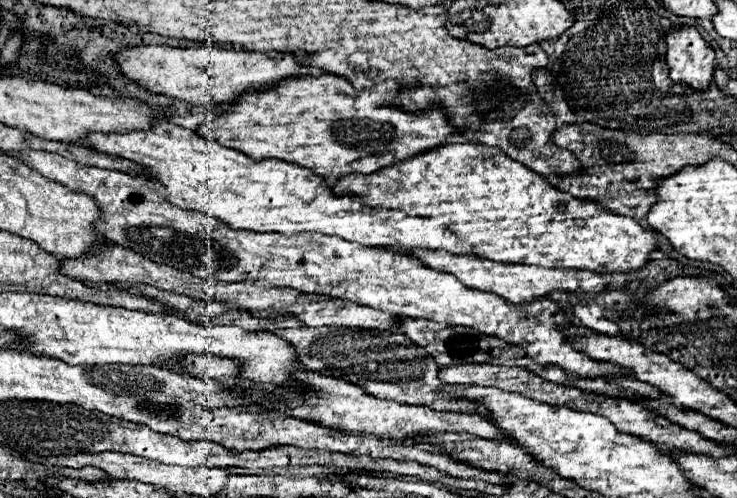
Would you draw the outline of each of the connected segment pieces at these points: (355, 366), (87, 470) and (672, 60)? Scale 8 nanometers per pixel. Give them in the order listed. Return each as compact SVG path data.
M229 309L229 315L235 315L233 323L237 323L239 327L243 327L245 331L271 331L279 337L283 337L285 341L293 343L297 349L297 359L309 369L309 371L317 371L335 379L345 379L349 383L355 383L359 387L363 387L365 391L369 391L371 395L379 395L381 399L397 399L399 403L417 403L417 405L429 405L433 409L441 409L441 411L459 411L459 413L479 413L481 415L481 407L477 407L477 403L465 403L465 399L445 399L445 395L441 395L441 387L445 387L445 383L441 383L439 379L439 365L433 363L433 359L427 357L411 357L411 339L407 339L405 333L397 333L397 331L361 331L361 329L351 329L351 327L305 327L305 323L301 323L299 319L293 319L293 315L281 315L281 319L257 319L249 313L243 313L239 309Z
M83 467L83 469L77 469L77 477L79 477L79 479L85 479L85 481L101 481L101 479L109 481L109 477L107 477L101 469L97 469L97 467Z
M691 25L671 27L665 37L669 75L693 89L707 89L713 81L715 51Z

